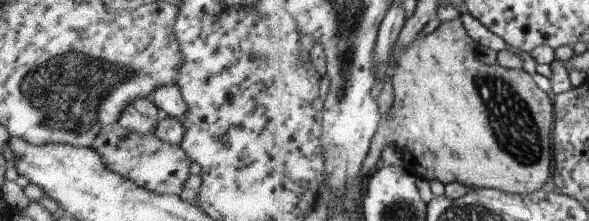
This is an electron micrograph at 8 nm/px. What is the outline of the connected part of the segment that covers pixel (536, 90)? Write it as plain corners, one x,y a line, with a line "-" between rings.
460,17
452,21
444,21
434,31
424,36
417,36
405,49
395,54
395,68
391,68
390,78
394,92
394,102
390,110
385,113
385,117
380,118
378,122
378,136
372,136
372,144
370,144
370,156
366,160
366,172
370,172
370,168
381,165
383,150
388,144
396,145
413,166
415,174
426,180
438,180
443,185
450,182
459,182
464,186
468,186
470,192
472,189
489,188
492,190
504,191
505,193
534,193
542,188
548,178
552,176
552,126
555,126
556,112
555,104
552,104
552,98
540,89
536,84
534,77
530,76
526,70
508,69
500,66
498,63
493,65
484,64
479,60
480,46
474,42

